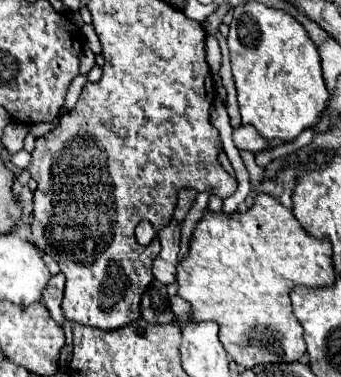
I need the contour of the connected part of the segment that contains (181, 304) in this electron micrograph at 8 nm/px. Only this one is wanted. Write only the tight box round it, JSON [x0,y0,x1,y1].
[170,295,190,326]

